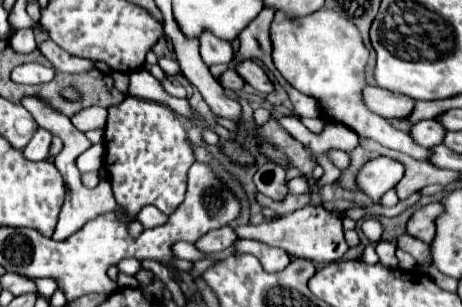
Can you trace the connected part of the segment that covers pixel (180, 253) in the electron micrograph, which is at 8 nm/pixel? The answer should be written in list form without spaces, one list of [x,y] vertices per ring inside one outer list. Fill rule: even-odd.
[[[175,242],[175,244],[171,246],[171,252],[173,252],[173,256],[175,256],[175,258],[191,260],[191,262],[205,258],[205,256],[203,256],[203,254],[199,254],[199,250],[195,250],[195,246],[193,246],[193,244],[189,244],[189,242]]]

